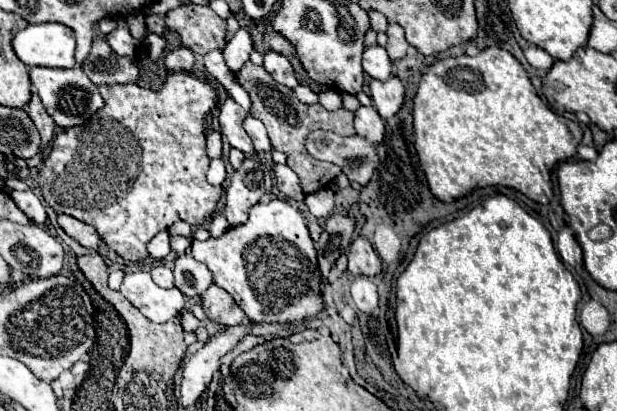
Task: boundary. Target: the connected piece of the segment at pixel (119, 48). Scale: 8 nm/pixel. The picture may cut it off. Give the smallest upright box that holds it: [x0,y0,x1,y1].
[107,18,141,56]

